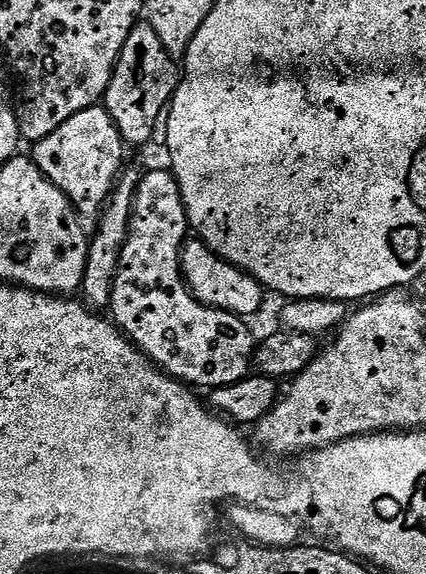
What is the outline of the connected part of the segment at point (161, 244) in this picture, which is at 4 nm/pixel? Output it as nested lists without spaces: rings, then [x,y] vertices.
[[[167,168],[151,170],[147,175],[144,173],[135,189],[131,227],[121,248],[121,260],[113,280],[109,314],[115,325],[123,331],[123,335],[170,378],[176,378],[192,388],[207,386],[208,391],[218,390],[220,386],[237,384],[252,373],[257,338],[251,335],[251,330],[247,327],[250,325],[244,319],[212,306],[202,306],[191,295],[183,278],[179,259],[183,244],[188,238],[187,213],[175,175]]]

